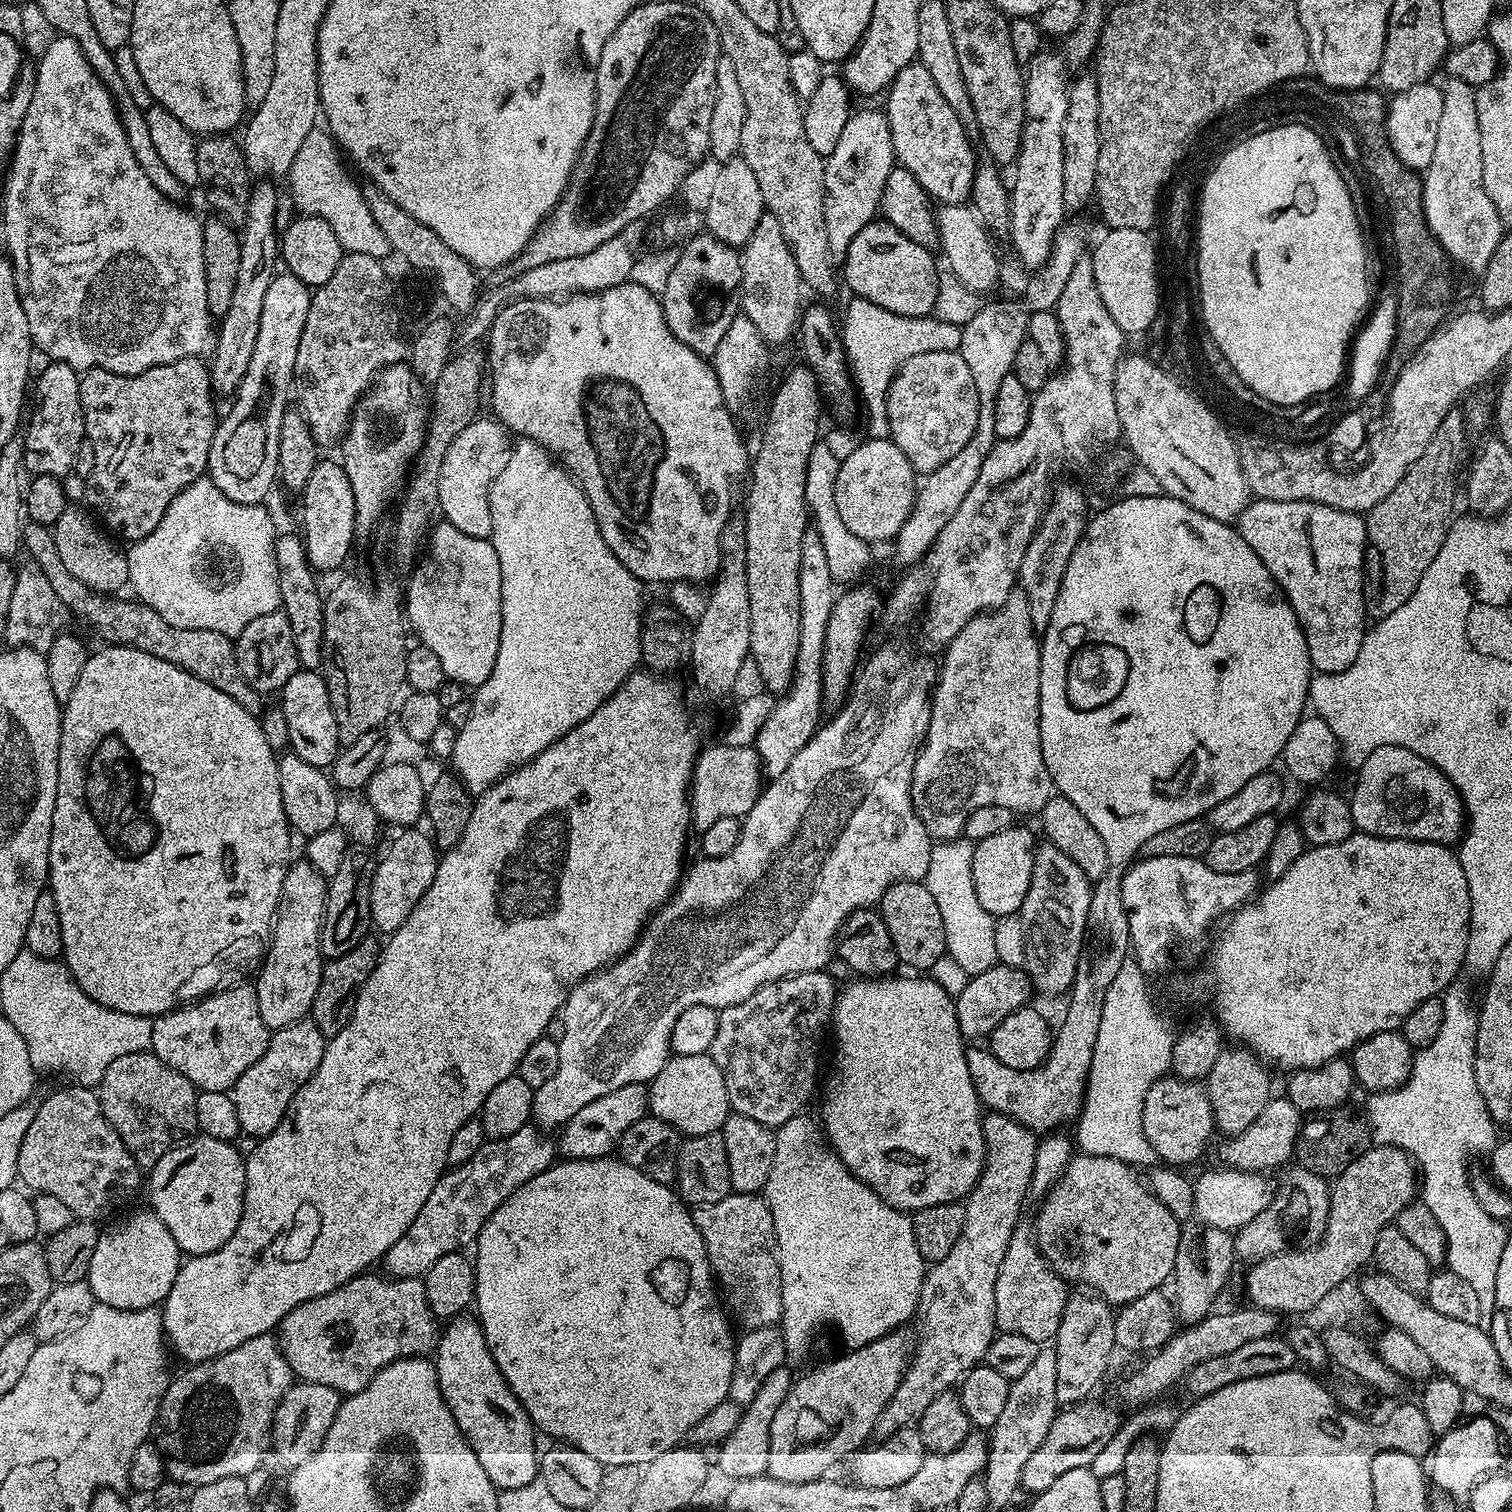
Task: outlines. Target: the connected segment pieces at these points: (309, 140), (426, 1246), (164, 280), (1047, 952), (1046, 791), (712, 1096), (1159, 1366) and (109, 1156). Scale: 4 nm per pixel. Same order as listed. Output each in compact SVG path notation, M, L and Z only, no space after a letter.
M317 126L310 130L310 134L306 134L298 154L294 154L294 162L286 177L286 183L292 187L292 200L297 208L295 211L330 222L330 227L334 229L334 234L338 234L338 242L345 253L373 255L383 261L385 255L392 252L392 246L374 220L370 206L366 206L363 187L352 181L351 174L344 169L340 159L340 145L327 127Z
M529 1123L506 1138L488 1140L470 1162L445 1171L434 1190L430 1190L422 1210L418 1210L410 1230L384 1256L382 1264L388 1267L387 1275L423 1277L443 1255L459 1253L463 1244L471 1245L503 1200L510 1198L518 1186L552 1167L558 1156L558 1144L548 1136L551 1135Z
M57 35L55 39L56 41L53 42L52 48L46 49L44 57L38 60L34 98L30 98L30 110L26 110L26 118L22 122L20 133L16 139L16 148L10 153L12 165L8 168L8 181L4 184L4 240L8 243L8 251L6 252L12 261L14 271L16 271L18 294L21 296L22 309L25 310L27 321L29 322L33 345L39 351L41 348L48 355L47 359L49 361L58 364L68 364L80 374L87 372L90 368L105 368L123 376L133 376L139 372L150 370L154 366L178 362L187 356L200 356L203 353L203 348L207 344L209 347L210 344L210 332L208 336L210 317L208 314L208 303L206 302L206 262L204 261L203 223L199 219L196 221L194 213L180 208L184 206L181 206L177 201L168 200L162 194L158 194L158 190L154 190L154 185L151 184L150 178L146 178L146 174L142 174L142 166L138 166L138 161L134 158L134 150L130 150L130 142L126 140L126 130L122 130L122 122L116 109L116 101L112 98L112 93L101 82L98 74L90 66L90 62L86 62L86 54L82 54L82 46L78 42L74 42L74 38L70 38L69 36Z
M1044 842L1037 847L1030 890L1026 890L1026 898L1018 913L1024 923L1030 953L1026 971L1037 993L1060 996L1064 992L1065 995L1075 982L1092 889L1088 876L1078 870L1078 862L1062 854L1058 846Z
M1017 590L1006 598L1001 608L985 612L976 616L943 649L944 665L941 663L938 668L935 685L930 693L932 702L932 713L930 714L930 726L928 735L920 753L916 755L914 770L912 771L912 805L922 818L922 826L926 826L929 836L936 842L947 842L949 840L961 839L964 835L966 820L974 810L982 806L1006 806L1014 814L1020 812L1032 812L1038 814L1050 802L1050 798L1056 792L1056 783L1050 778L1050 770L1046 770L1046 758L1042 758L1042 734L1040 733L1040 646L1037 629L1032 627L1030 622L1030 610L1026 606L1024 593Z
M673 1055L647 1085L647 1089L648 1112L662 1122L674 1126L684 1138L720 1132L732 1112L726 1078L722 1078L722 1070L718 1070L711 1055Z
M1243 1306L1233 1312L1213 1311L1204 1320L1196 1324L1184 1326L1179 1329L1161 1348L1151 1353L1120 1385L1116 1388L1116 1396L1124 1404L1136 1404L1132 1406L1146 1406L1157 1401L1167 1388L1179 1385L1184 1376L1194 1366L1210 1358L1231 1355L1234 1350L1240 1349L1246 1342L1255 1339L1275 1337L1277 1313L1261 1308Z
M73 1087L60 1088L36 1104L36 1117L22 1138L22 1150L18 1150L16 1174L19 1183L25 1184L25 1189L33 1188L31 1191L36 1194L50 1194L50 1198L59 1198L66 1206L70 1206L73 1217L100 1222L103 1216L122 1207L139 1188L141 1191L142 1169L114 1126L110 1126L104 1117L99 1095L91 1087Z

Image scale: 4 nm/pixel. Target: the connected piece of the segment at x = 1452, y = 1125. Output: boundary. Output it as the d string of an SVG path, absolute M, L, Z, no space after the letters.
M1460 983L1449 984L1443 993L1444 1013L1438 1038L1434 1038L1430 1046L1419 1049L1413 1055L1410 1078L1402 1087L1396 1089L1400 1094L1400 1108L1366 1108L1366 1117L1371 1124L1371 1135L1377 1145L1400 1148L1412 1157L1422 1177L1423 1202L1430 1206L1430 1214L1438 1218L1438 1226L1442 1226L1442 1234L1446 1234L1447 1271L1458 1274L1458 1278L1463 1278L1475 1290L1478 1302L1482 1306L1482 1314L1488 1318L1495 1310L1498 1262L1501 1261L1509 1229L1501 1221L1490 1218L1490 1214L1486 1214L1486 1210L1478 1206L1478 1198L1474 1198L1470 1179L1468 1155L1471 1152L1490 1153L1498 1143L1498 1125L1492 1119L1490 1110L1486 1110L1482 1090L1478 1090L1478 1078L1474 1078L1478 1014L1474 1009L1474 1000L1472 1004L1471 998L1468 997L1467 986Z

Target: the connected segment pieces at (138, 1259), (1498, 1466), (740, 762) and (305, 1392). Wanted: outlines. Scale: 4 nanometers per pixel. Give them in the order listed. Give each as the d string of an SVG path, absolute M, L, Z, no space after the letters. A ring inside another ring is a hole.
M151 1210L132 1212L125 1220L120 1220L101 1231L98 1246L94 1246L94 1258L90 1258L86 1281L99 1303L114 1306L118 1310L137 1312L143 1308L163 1305L164 1299L170 1294L170 1286L174 1286L174 1278L178 1278L181 1263L182 1253L178 1242L174 1242L174 1234L166 1230L162 1218L158 1218Z
M1491 1417L1476 1418L1468 1423L1465 1421L1435 1441L1428 1458L1428 1476L1435 1489L1452 1499L1462 1500L1480 1479L1499 1473L1503 1469L1502 1454L1502 1441Z
M717 742L713 748L705 747L697 756L692 769L692 828L701 833L714 826L714 822L720 816L747 816L762 795L765 780L766 773L761 767L760 756L755 747L732 746L723 742Z
M293 1382L284 1391L284 1397L278 1402L276 1413L272 1419L271 1451L289 1469L302 1466L322 1446L326 1434L330 1430L330 1422L340 1409L341 1393L330 1386Z

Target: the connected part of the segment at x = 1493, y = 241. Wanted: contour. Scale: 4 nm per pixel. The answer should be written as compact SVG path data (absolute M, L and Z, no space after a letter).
M1452 76L1445 81L1434 156L1422 178L1424 216L1427 218L1428 228L1444 247L1449 261L1457 269L1465 268L1468 272L1480 274L1490 262L1490 254L1494 254L1503 236L1504 225L1485 190L1476 89L1472 84Z

